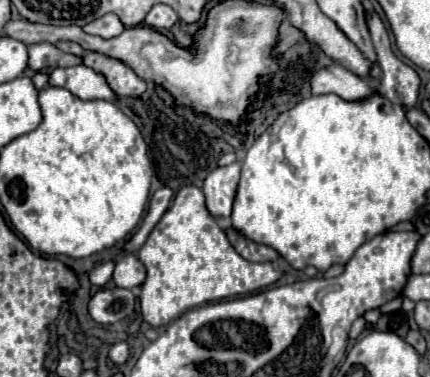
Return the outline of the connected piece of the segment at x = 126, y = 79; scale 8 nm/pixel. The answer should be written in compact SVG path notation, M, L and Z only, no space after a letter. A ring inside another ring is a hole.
M54 43L54 47L66 51L66 53L74 53L74 55L82 55L84 57L84 65L94 69L96 73L104 75L106 83L110 85L110 89L118 95L118 97L138 97L146 91L146 81L142 81L128 65L120 63L118 59L94 53L94 51L84 51L78 43Z

